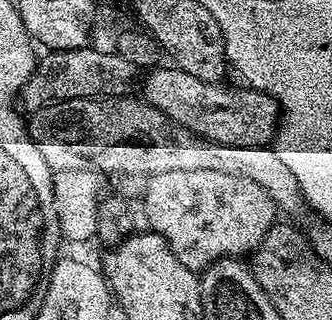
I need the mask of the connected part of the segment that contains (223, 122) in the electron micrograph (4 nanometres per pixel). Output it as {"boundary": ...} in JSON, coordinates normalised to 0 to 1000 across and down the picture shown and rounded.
{"boundary":[[[527,209],[488,213],[461,213],[443,231],[428,303],[530,391],[660,453],[792,466],[822,450],[846,347],[813,297],[744,272],[684,278],[675,259],[599,253],[584,234]]]}

